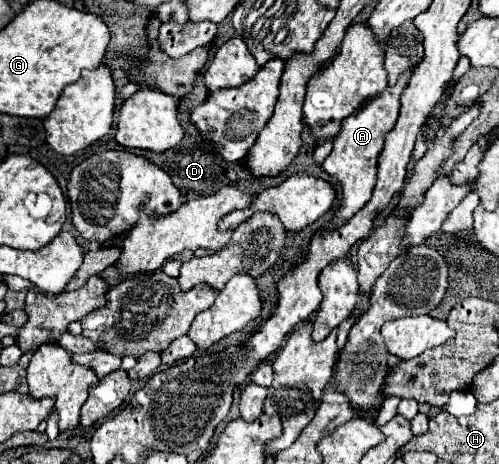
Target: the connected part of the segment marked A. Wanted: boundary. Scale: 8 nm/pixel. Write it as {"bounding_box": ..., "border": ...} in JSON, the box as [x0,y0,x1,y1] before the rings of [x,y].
{"bounding_box":[321,71,413,231],"border":[[[405,71],[405,75],[401,75],[401,79],[397,79],[397,83],[393,87],[387,87],[383,93],[375,95],[373,101],[365,103],[363,109],[357,109],[341,125],[341,135],[337,135],[337,139],[333,141],[333,151],[323,161],[323,171],[341,185],[341,205],[335,211],[335,217],[331,221],[327,221],[327,225],[321,231],[337,229],[343,223],[347,223],[353,217],[353,213],[357,213],[367,203],[367,199],[371,197],[371,191],[373,191],[375,179],[377,179],[375,161],[383,149],[383,137],[397,123],[399,97],[401,97],[403,89],[407,87],[411,73],[413,71]]]}

